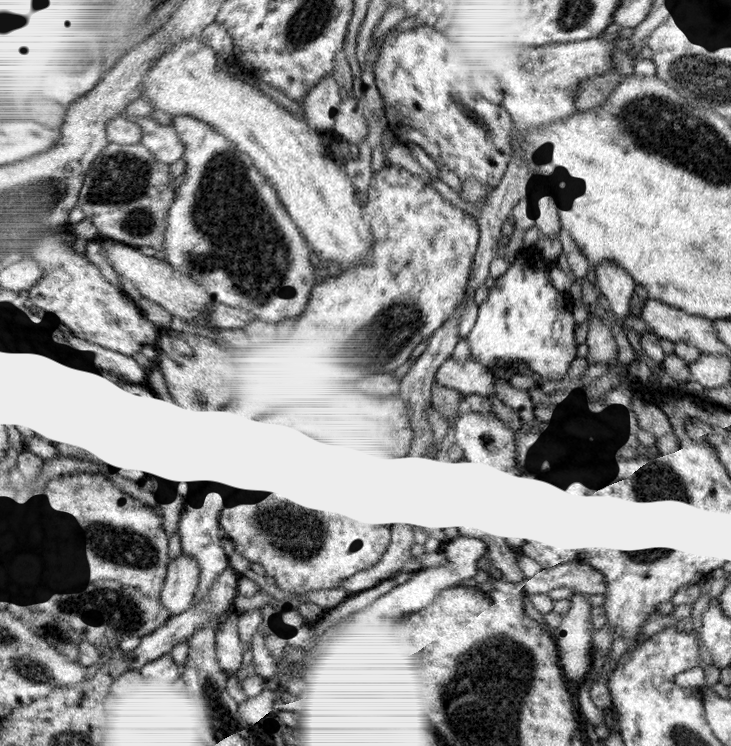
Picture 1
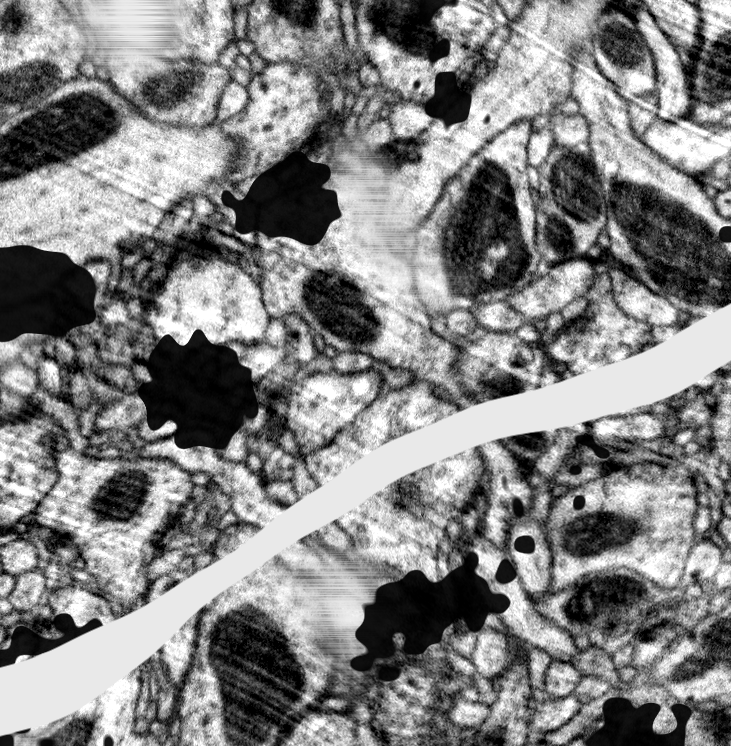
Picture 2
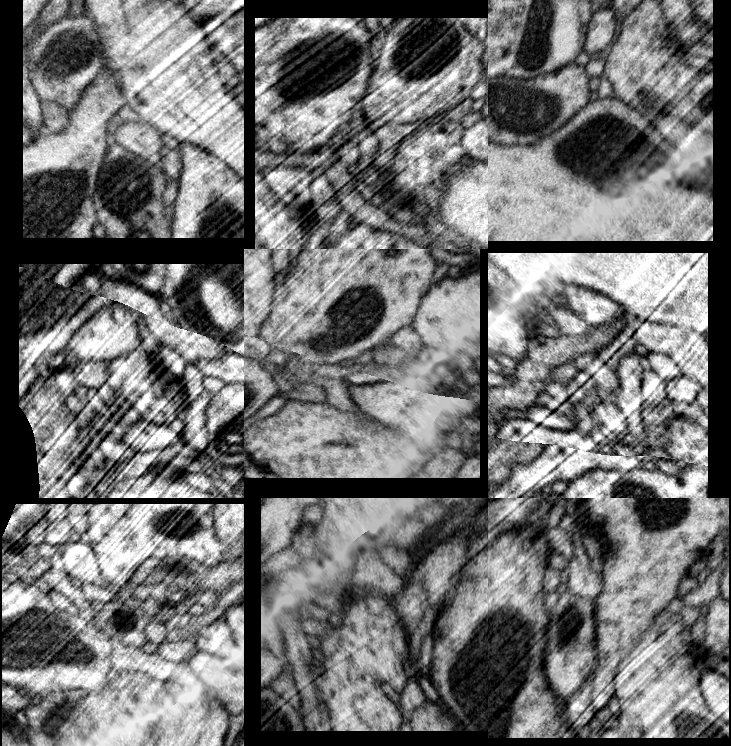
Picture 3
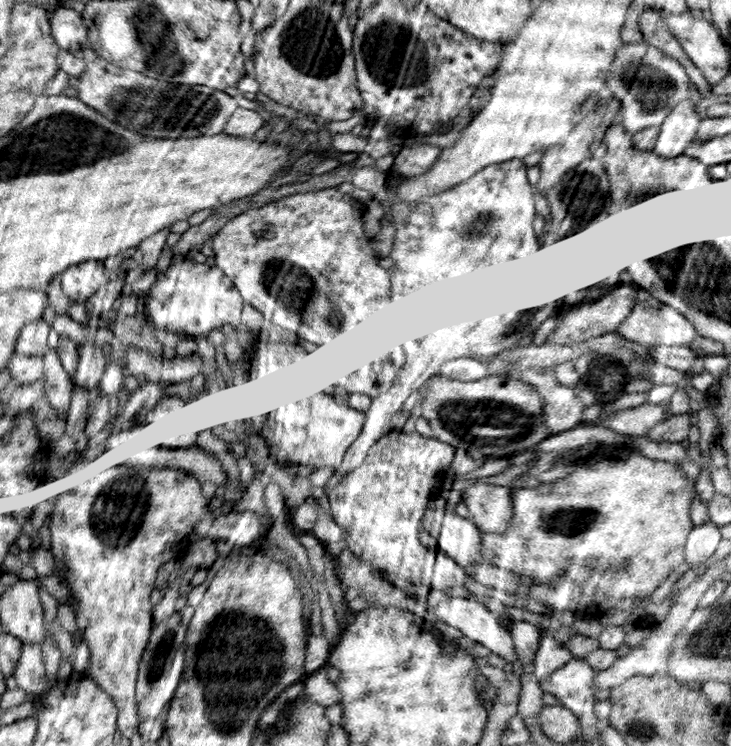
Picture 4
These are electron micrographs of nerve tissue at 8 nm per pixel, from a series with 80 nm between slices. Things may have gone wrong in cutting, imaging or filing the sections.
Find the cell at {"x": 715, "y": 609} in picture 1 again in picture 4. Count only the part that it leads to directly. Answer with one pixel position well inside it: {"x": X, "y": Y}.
{"x": 30, "y": 676}

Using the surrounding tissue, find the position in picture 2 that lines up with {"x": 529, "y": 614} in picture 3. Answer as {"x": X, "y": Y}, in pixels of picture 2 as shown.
{"x": 220, "y": 611}

